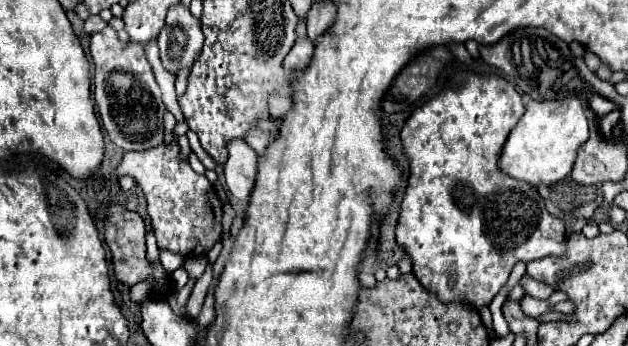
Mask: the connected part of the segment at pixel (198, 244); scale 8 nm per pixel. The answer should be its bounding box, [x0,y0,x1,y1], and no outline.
[117,141,221,257]

